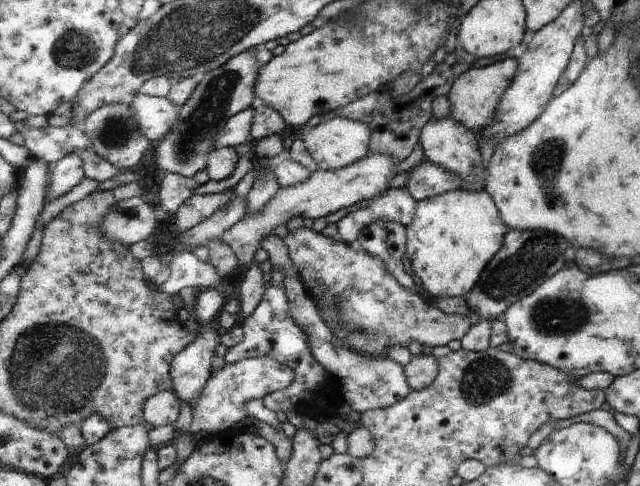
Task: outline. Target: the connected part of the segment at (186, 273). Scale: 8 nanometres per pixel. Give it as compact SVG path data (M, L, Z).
M184 250L174 254L169 267L170 278L164 283L159 283L159 288L162 293L172 296L177 295L178 290L186 286L214 289L219 286L222 278L212 262L198 260L194 254Z

